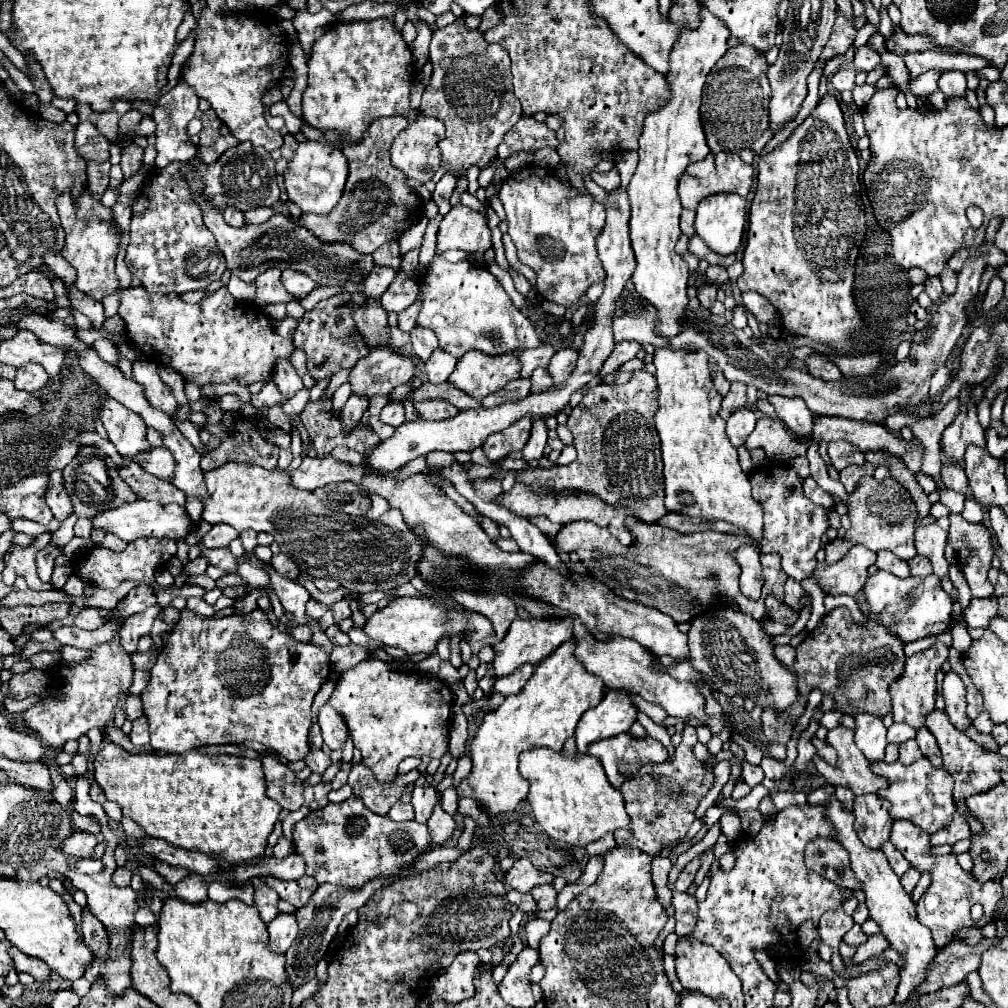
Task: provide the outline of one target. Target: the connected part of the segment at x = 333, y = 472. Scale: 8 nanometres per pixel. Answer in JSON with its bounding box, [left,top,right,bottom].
[286,456,368,494]

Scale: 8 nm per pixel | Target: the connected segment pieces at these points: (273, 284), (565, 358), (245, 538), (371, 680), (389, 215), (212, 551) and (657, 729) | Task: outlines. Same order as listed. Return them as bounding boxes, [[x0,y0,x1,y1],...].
[[252,268,294,310],[548,348,578,386],[240,530,258,554],[328,660,452,782],[300,116,424,254],[198,540,238,572],[637,711,675,759]]

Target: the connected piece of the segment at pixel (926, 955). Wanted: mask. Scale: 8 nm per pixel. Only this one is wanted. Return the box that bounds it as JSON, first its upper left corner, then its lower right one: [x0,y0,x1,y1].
[826,800,938,1002]

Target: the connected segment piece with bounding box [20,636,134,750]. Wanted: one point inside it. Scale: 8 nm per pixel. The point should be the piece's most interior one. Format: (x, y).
(91, 691)

